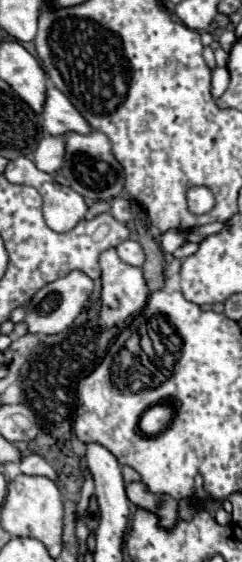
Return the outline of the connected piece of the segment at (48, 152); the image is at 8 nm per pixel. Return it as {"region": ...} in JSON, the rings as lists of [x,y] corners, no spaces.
{"region":[[[46,136],[40,140],[34,162],[42,172],[58,172],[62,168],[62,152],[66,152],[66,144],[62,144],[62,136]]]}

